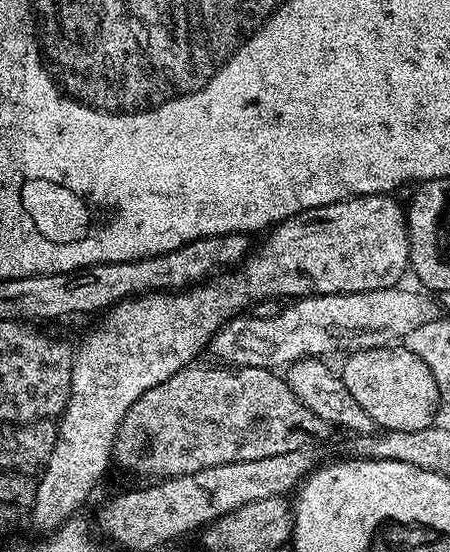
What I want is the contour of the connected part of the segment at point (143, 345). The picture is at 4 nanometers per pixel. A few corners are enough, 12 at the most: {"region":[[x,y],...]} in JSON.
{"region":[[354,196],[281,221],[234,276],[106,308],[73,352],[37,480],[56,531],[147,390],[272,296],[395,288],[407,212]]}

